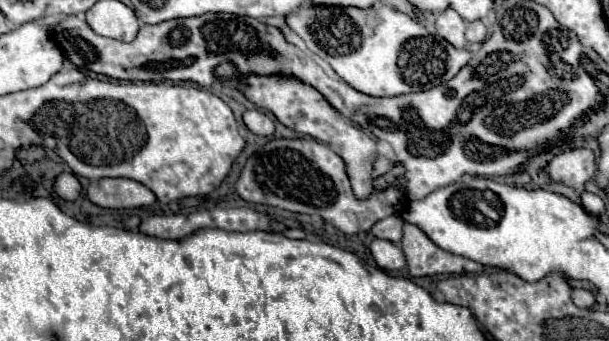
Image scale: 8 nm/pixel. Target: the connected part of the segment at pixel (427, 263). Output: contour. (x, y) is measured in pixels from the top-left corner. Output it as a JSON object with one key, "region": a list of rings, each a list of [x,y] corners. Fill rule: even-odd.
{"region":[[[409,223],[409,229],[403,229],[401,247],[408,260],[408,270],[412,276],[434,276],[434,274],[462,274],[462,272],[482,272],[484,266],[476,264],[470,258],[446,252],[438,248],[419,227]]]}

